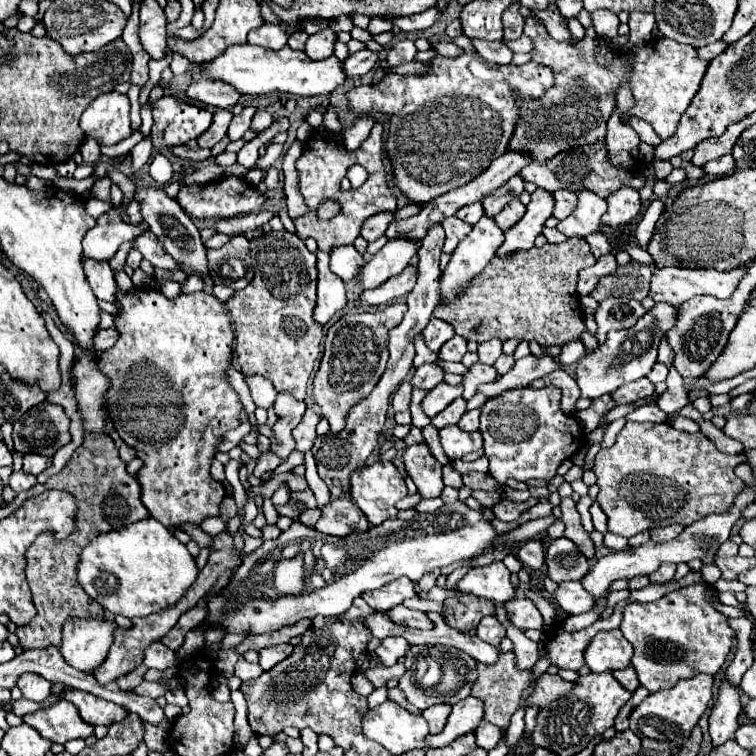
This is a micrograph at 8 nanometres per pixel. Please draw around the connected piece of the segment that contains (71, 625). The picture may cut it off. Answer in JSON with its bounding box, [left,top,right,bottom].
[61,619,115,673]

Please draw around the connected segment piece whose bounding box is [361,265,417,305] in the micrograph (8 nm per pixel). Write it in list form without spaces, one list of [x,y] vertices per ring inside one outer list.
[[[407,265],[407,269],[403,269],[401,275],[395,275],[395,279],[383,283],[377,289],[371,291],[363,291],[361,299],[369,305],[381,305],[381,303],[391,303],[395,299],[405,297],[417,281],[417,267],[415,265]]]

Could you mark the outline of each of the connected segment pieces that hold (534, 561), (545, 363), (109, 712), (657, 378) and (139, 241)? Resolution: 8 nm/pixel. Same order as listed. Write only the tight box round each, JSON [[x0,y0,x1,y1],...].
[[517,541,545,569],[479,355,561,397],[63,689,125,727],[647,363,669,385],[133,233,179,271]]

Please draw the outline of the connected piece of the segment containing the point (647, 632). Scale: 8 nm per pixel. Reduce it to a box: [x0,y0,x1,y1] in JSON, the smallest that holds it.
[619,585,735,693]

